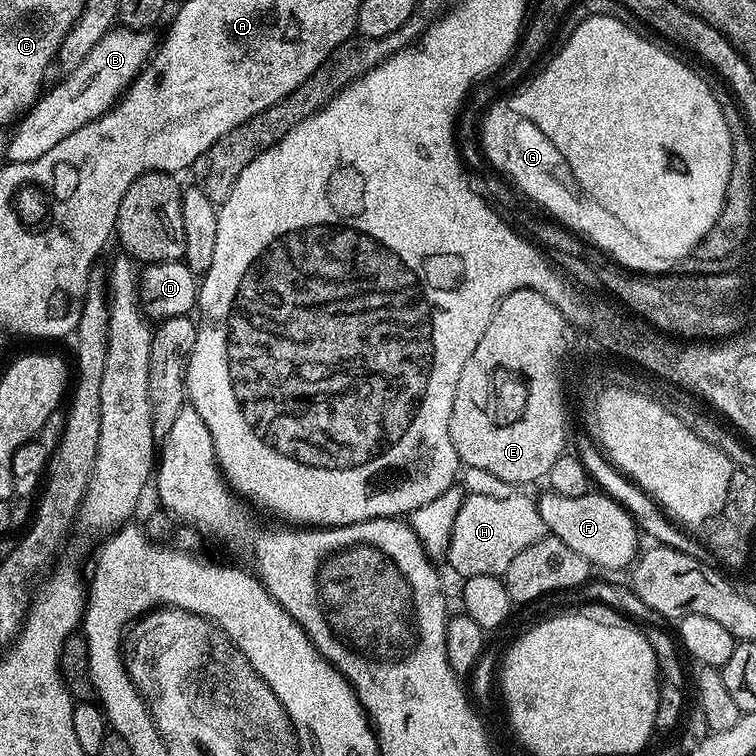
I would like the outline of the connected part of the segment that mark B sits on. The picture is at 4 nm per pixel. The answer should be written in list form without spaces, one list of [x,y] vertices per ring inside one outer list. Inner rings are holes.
[[[125,27],[114,28],[104,35],[74,71],[67,73],[52,90],[47,89],[20,118],[16,132],[9,137],[5,159],[21,164],[42,158],[63,138],[108,112],[151,59],[158,43],[153,35],[150,30],[142,32]]]

